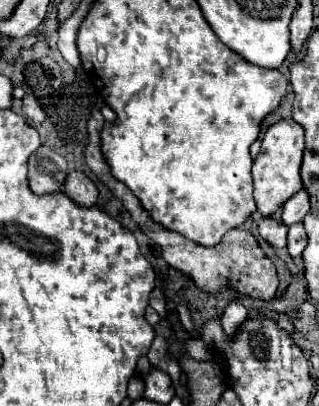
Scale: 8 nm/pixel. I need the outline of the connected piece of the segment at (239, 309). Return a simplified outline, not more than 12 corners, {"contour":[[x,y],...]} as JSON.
{"contour":[[233,299],[223,313],[223,329],[233,337],[247,319],[247,307]]}

